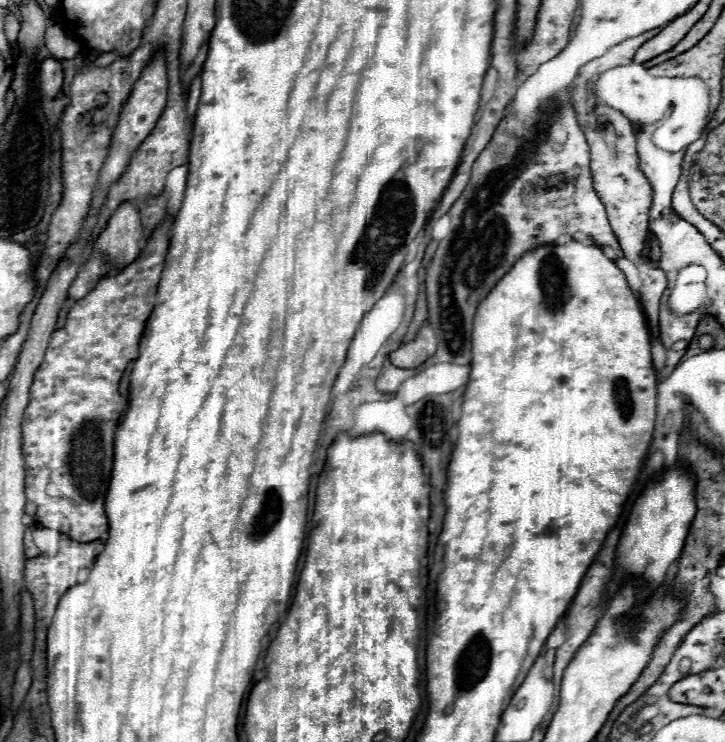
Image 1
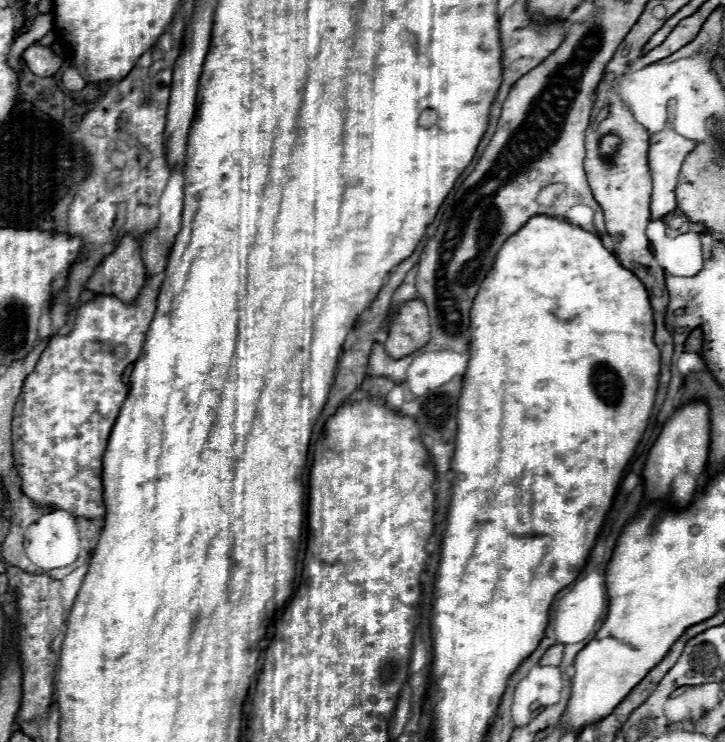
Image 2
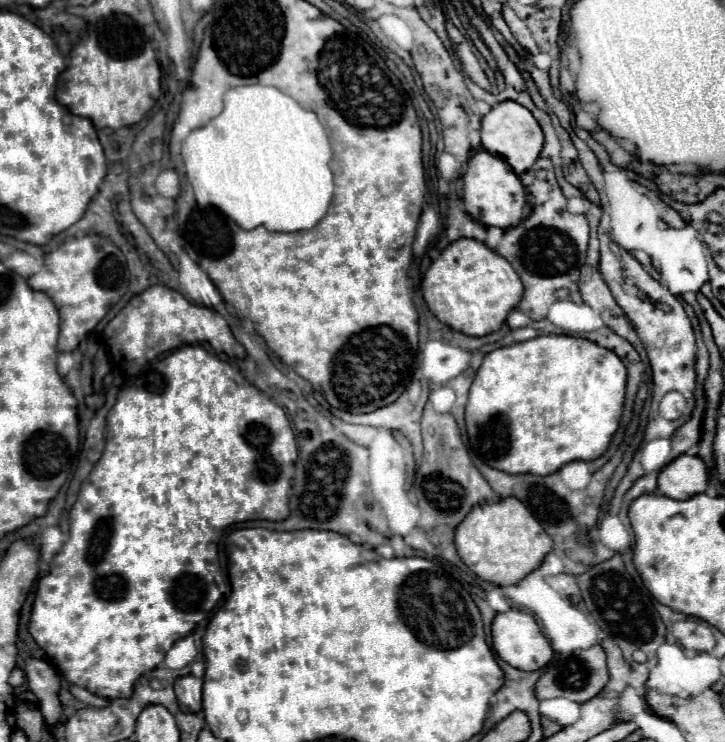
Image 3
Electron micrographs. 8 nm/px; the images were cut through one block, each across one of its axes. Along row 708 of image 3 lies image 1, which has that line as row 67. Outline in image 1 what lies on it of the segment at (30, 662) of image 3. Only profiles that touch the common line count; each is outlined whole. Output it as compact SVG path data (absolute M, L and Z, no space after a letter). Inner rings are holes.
M48 58L40 66L40 90L46 98L54 100L62 92L62 66L58 60Z

